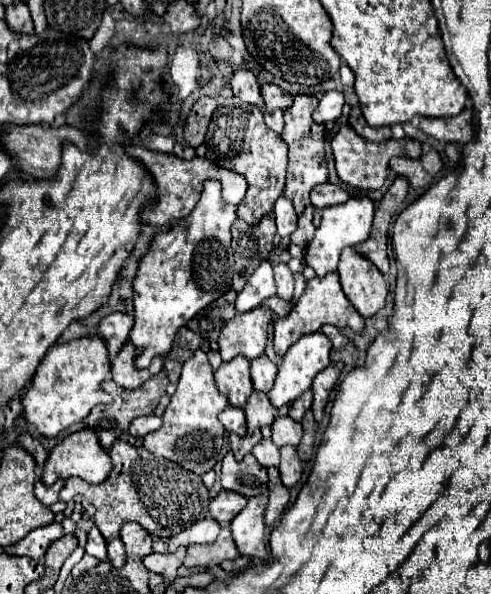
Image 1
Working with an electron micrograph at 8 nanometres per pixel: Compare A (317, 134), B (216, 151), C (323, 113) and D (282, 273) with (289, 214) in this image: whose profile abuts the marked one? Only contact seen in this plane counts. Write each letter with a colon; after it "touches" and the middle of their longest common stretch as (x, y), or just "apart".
A: touches (292, 203)
B: touches (274, 203)
C: apart
D: apart

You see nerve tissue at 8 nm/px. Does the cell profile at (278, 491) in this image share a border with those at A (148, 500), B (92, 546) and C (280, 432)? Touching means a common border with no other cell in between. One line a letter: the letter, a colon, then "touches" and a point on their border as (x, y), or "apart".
A: apart
B: apart
C: apart

